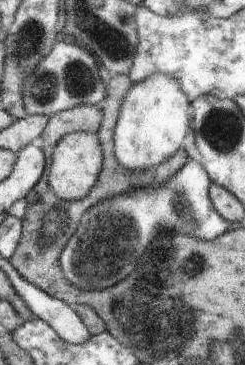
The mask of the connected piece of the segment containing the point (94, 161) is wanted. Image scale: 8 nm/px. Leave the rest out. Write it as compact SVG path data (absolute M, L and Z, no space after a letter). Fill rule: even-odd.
M73 132L57 142L49 160L46 172L51 191L62 200L77 201L85 197L95 185L102 168L104 155L96 133Z

